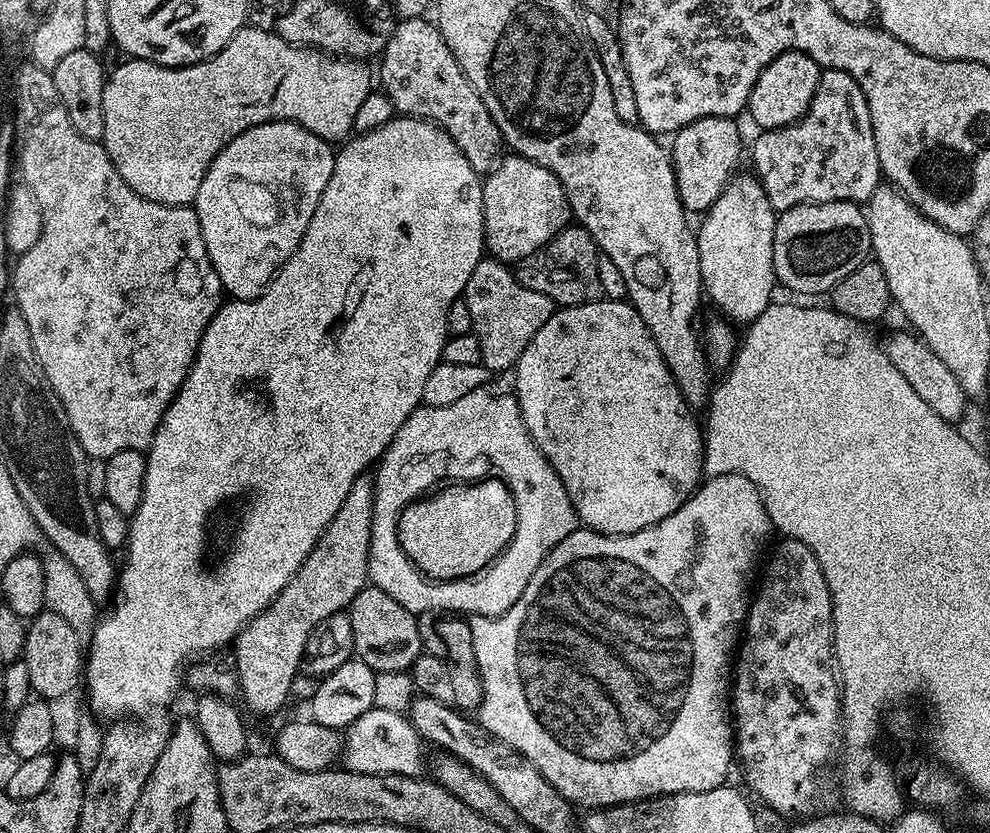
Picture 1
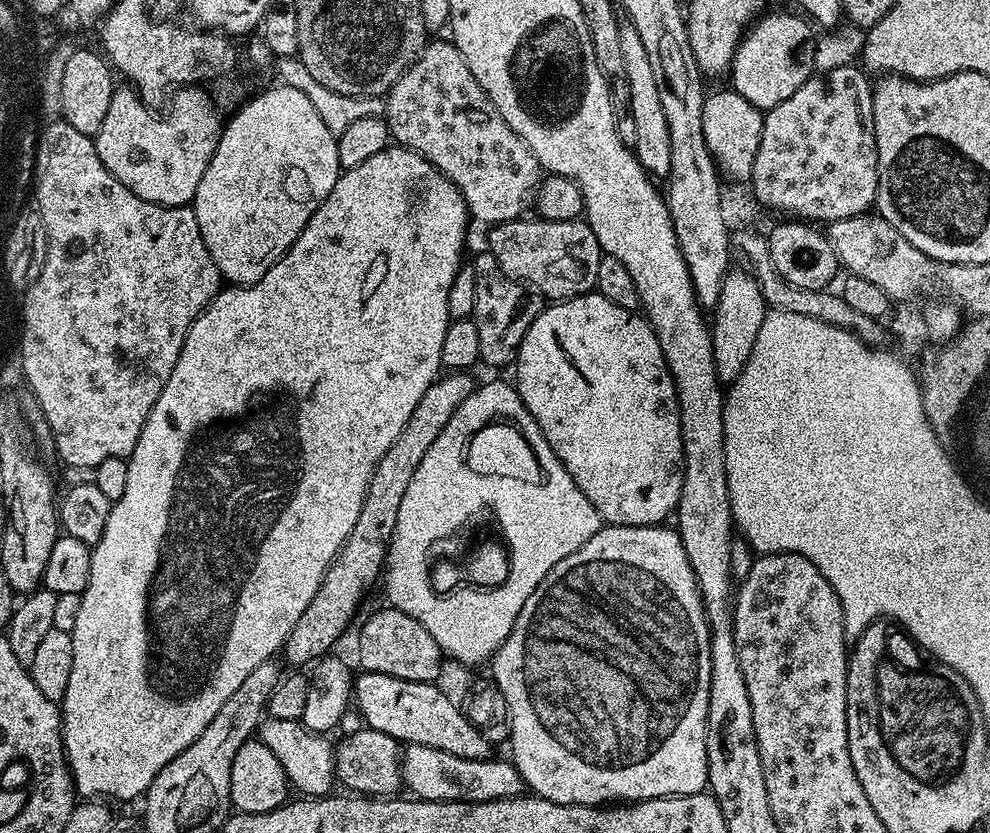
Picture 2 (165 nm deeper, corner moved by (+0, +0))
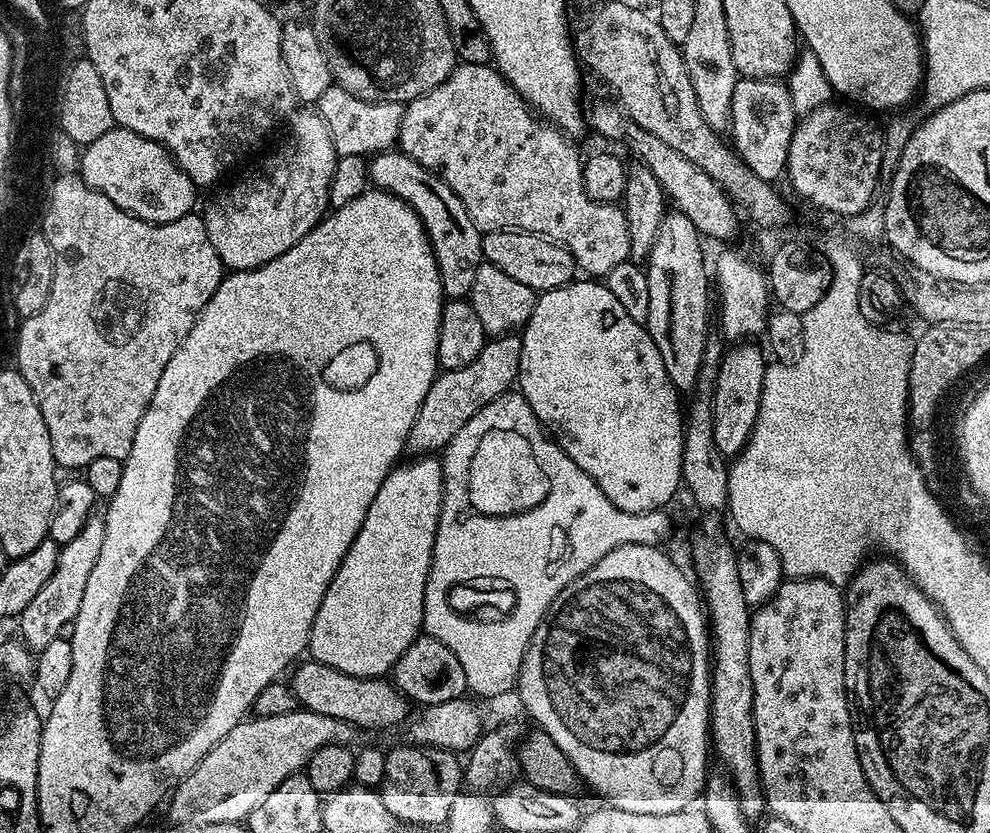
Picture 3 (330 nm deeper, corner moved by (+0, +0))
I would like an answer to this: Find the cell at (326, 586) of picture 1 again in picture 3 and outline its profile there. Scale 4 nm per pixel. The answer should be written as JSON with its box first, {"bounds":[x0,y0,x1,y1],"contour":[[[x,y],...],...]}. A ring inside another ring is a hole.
{"bounds":[407,334,522,454],"contour":[[[509,334],[489,339],[478,358],[458,370],[441,371],[436,380],[426,390],[426,398],[418,410],[418,418],[408,432],[407,451],[412,454],[436,454],[448,445],[482,410],[482,406],[494,402],[517,383],[520,374],[520,355],[522,342],[520,336]]]}

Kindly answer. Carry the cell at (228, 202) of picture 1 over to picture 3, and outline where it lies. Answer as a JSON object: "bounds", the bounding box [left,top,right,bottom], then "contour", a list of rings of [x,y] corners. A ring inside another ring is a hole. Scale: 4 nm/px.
{"bounds":[203,106,338,272],"contour":[[[304,106],[292,113],[287,128],[288,137],[284,145],[273,154],[272,161],[265,166],[261,176],[248,176],[230,185],[209,202],[208,209],[203,209],[206,234],[210,234],[210,243],[225,269],[249,272],[286,254],[286,250],[298,243],[329,211],[328,190],[338,155],[327,122],[320,112]]]}

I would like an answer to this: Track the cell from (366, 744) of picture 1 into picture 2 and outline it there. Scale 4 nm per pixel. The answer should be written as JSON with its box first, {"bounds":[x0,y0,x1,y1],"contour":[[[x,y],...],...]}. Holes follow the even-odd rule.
{"bounds":[402,744,526,804],"contour":[[[409,744],[402,752],[402,780],[412,791],[409,793],[422,800],[461,800],[477,804],[521,795],[526,785],[516,765],[508,758],[496,759],[458,758],[458,754],[446,754],[446,750],[434,750],[434,746]]]}

